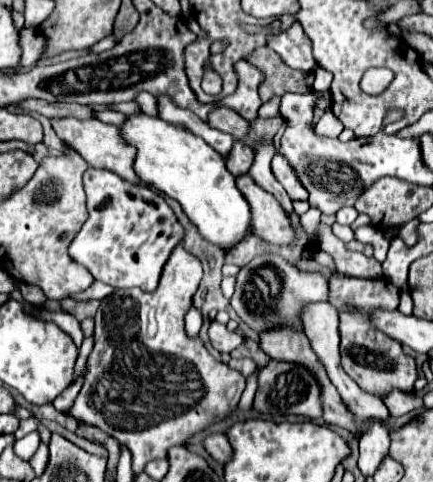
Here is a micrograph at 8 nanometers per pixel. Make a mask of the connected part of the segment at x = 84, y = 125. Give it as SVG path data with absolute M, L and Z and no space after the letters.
M62 118L62 120L52 120L52 126L64 142L68 142L74 150L78 150L88 166L92 168L108 168L116 174L120 174L124 180L130 180L136 186L148 186L144 184L136 172L134 172L134 158L136 158L136 148L128 144L122 138L122 130L112 124L104 124L100 120L76 120L76 118Z

